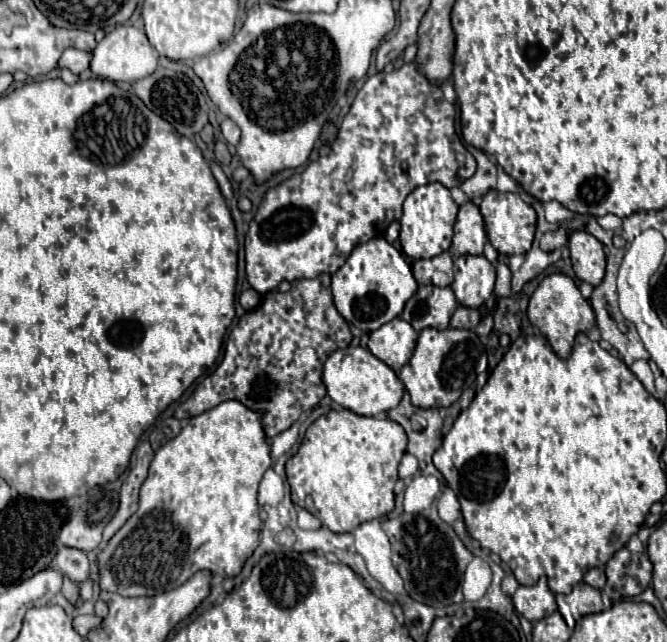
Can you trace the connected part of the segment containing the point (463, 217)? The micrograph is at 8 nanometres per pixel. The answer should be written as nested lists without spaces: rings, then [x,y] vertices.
[[[467,201],[459,207],[453,247],[459,251],[459,255],[481,255],[485,243],[487,243],[487,233],[483,215],[475,203]]]

